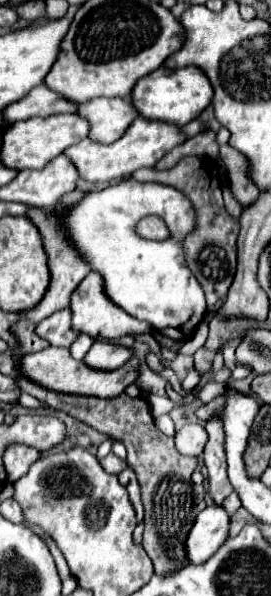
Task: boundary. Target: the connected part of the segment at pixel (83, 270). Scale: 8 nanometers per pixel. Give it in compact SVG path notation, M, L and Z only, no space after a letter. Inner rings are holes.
M33 208L31 212L33 212L33 214L29 214L29 216L31 216L31 220L39 226L39 232L41 232L41 236L43 236L43 246L45 246L45 254L47 254L47 262L49 262L51 282L49 282L49 290L45 292L43 300L41 300L31 312L21 312L19 316L25 318L25 320L29 320L29 322L33 322L33 324L37 324L37 322L49 318L51 314L55 314L57 310L69 308L71 292L73 292L73 290L77 288L77 284L89 274L89 266L87 266L87 264L79 258L79 254L67 244L63 232L61 232L59 226L57 226L57 218L55 218L53 214L49 214L47 210L39 210L39 208Z

